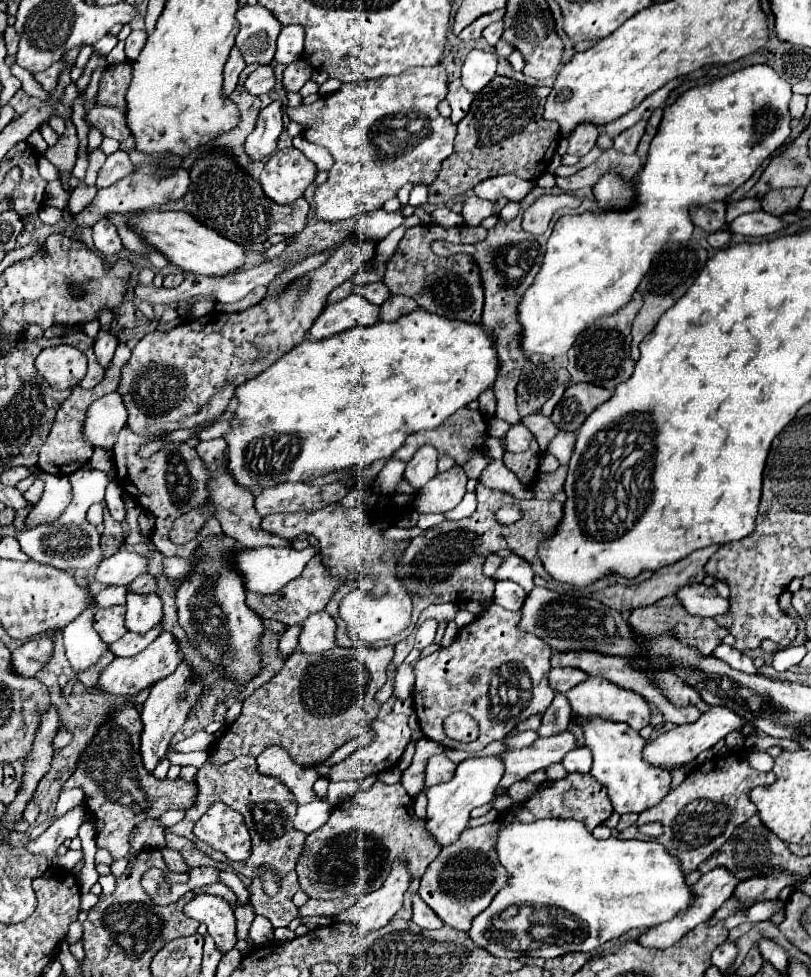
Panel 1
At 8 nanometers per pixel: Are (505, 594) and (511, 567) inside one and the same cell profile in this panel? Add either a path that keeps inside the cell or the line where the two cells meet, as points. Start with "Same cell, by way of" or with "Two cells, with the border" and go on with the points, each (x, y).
Two cells, with the border (496, 581), (512, 580), (512, 582), (516, 582), (516, 584), (519, 584), (527, 593)

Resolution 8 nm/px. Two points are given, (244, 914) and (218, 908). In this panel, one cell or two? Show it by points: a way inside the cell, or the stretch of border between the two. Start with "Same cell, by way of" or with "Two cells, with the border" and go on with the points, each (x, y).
Two cells, with the border (234, 908), (237, 928), (236, 936), (239, 939)

